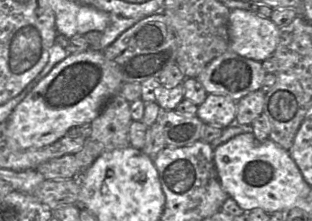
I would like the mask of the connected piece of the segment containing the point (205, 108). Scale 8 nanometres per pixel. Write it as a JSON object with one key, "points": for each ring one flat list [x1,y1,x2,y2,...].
{"points":[[208,94,196,115,205,124,227,128,236,122,237,103,227,96]]}

